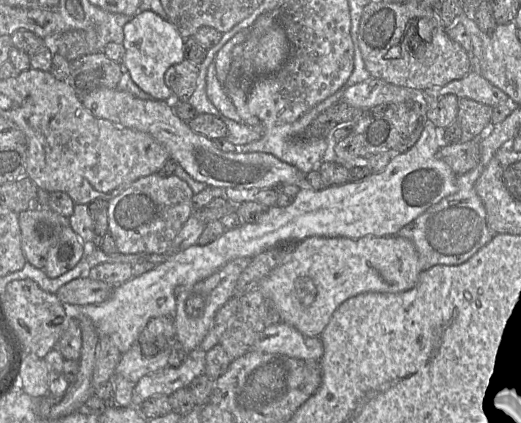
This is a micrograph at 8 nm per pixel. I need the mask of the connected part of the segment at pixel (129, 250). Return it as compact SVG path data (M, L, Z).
M157 173L141 177L108 201L108 231L113 236L118 252L123 254L167 254L173 240L193 214L191 199L194 193L189 185L176 175L161 177Z

